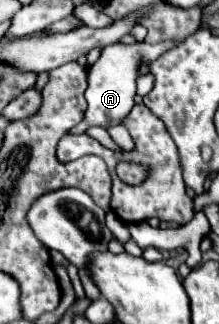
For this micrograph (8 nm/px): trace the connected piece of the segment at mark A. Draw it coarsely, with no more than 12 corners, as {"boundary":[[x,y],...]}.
{"boundary":[[177,41],[113,43],[89,69],[83,133],[133,109],[137,61]]}

